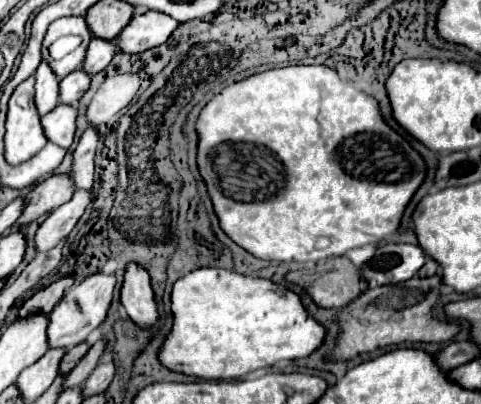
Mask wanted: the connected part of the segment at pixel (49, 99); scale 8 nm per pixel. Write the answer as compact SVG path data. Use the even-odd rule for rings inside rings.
M41 62L35 72L35 104L39 110L39 116L45 116L57 106L59 96L59 80L47 66L47 62Z

